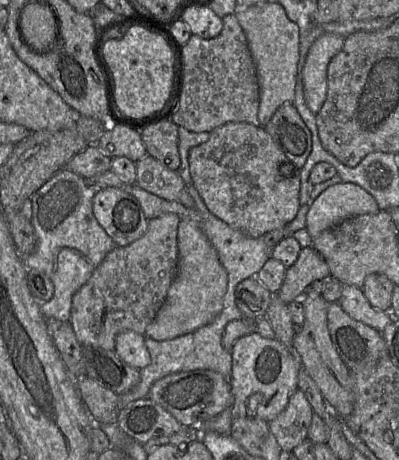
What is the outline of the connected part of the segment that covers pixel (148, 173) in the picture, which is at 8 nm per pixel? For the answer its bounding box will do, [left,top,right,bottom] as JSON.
[135,154,187,201]

